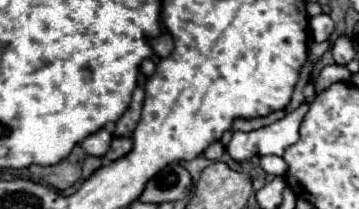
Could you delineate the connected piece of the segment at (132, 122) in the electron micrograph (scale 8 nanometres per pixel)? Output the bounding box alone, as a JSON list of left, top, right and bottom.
[113,87,145,137]

